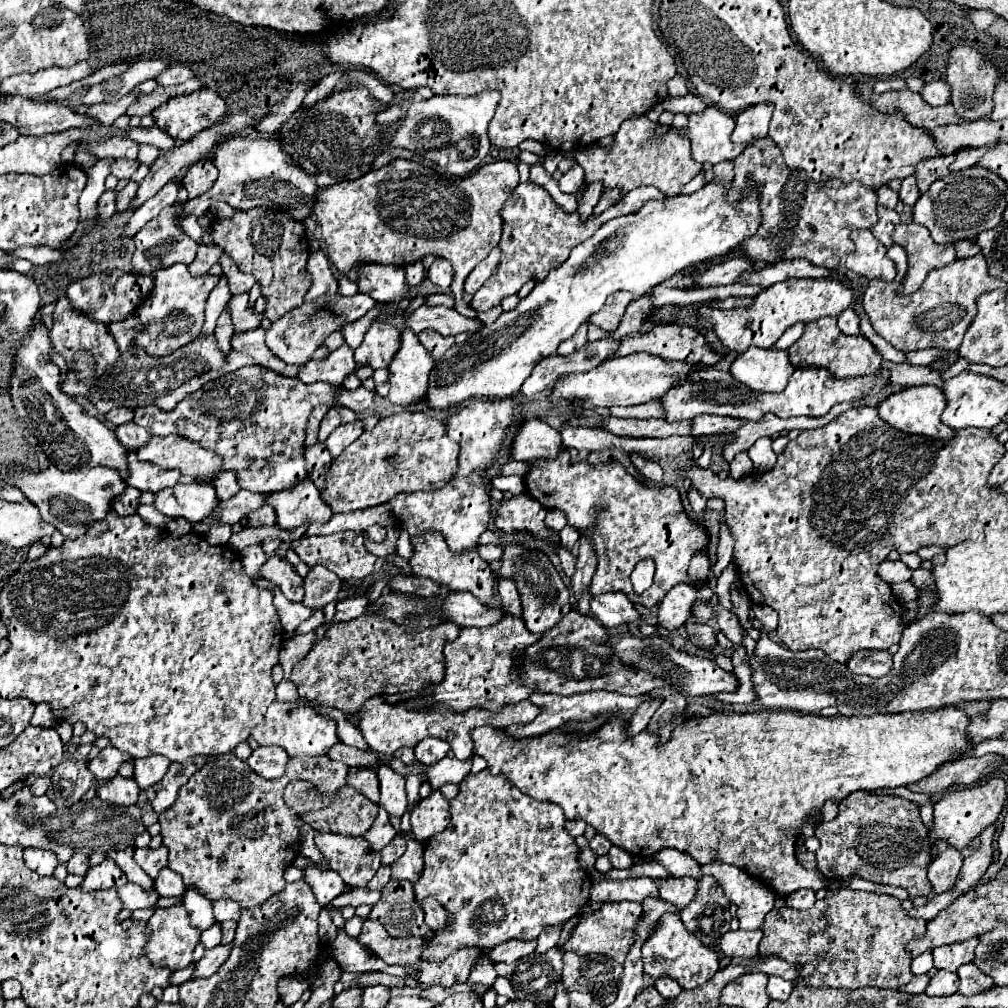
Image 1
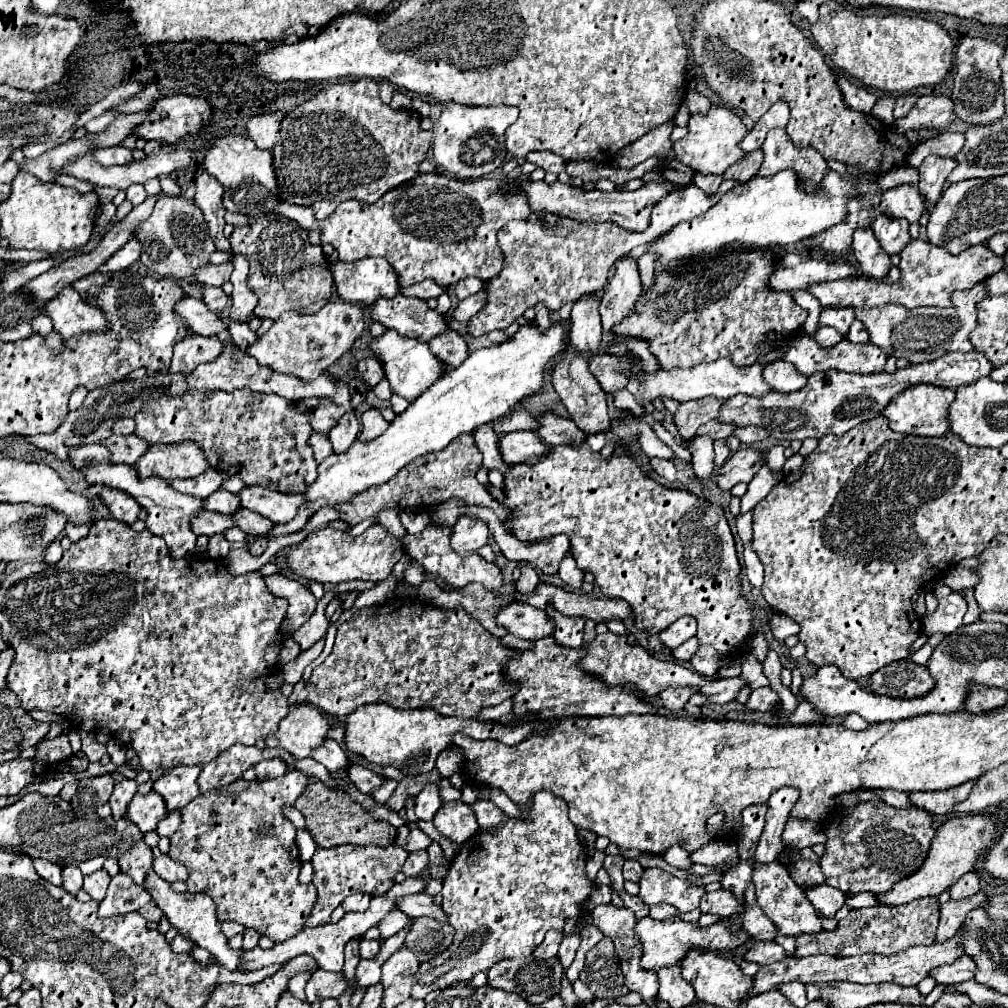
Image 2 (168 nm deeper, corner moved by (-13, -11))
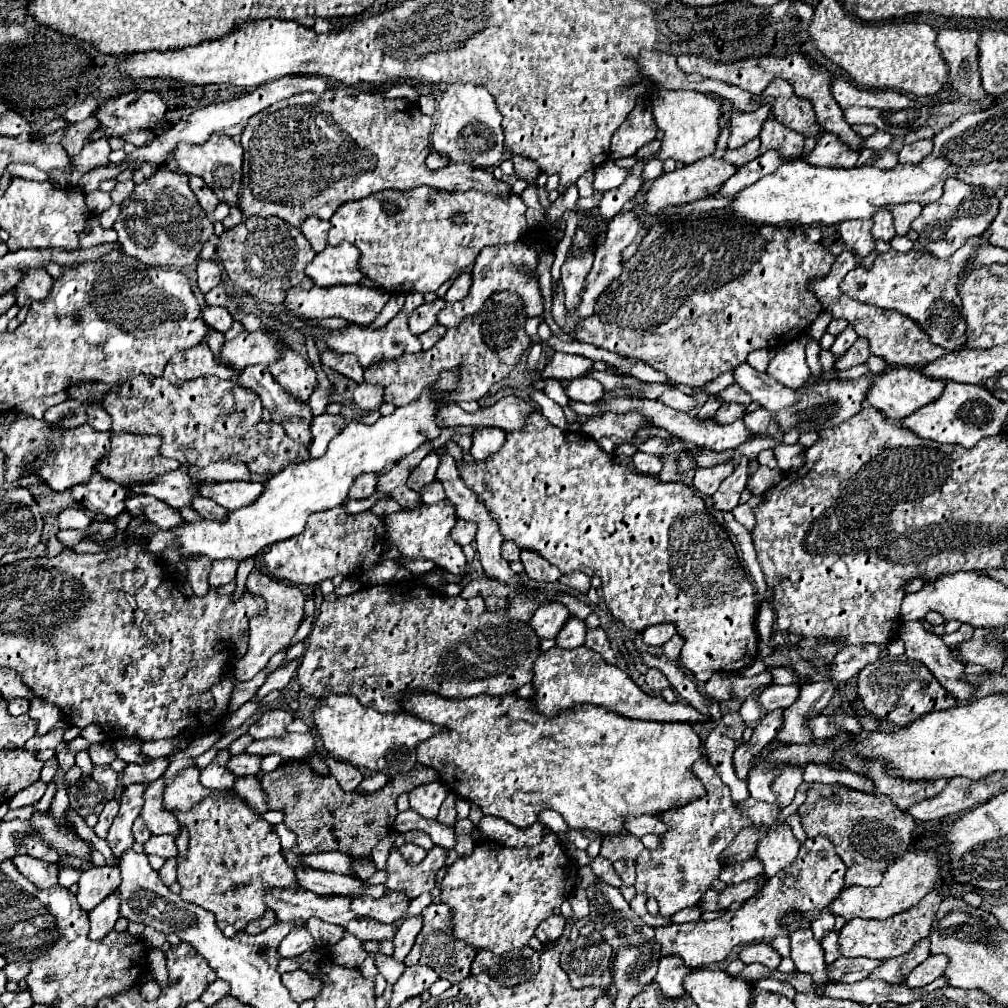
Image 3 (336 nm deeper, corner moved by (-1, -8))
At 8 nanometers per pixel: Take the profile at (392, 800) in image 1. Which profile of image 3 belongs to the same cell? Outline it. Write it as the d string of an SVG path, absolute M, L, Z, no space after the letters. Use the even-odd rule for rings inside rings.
M433 781L427 785L419 785L411 791L411 809L417 811L425 819L437 819L439 807L443 799L447 797L449 789L443 785L443 781Z

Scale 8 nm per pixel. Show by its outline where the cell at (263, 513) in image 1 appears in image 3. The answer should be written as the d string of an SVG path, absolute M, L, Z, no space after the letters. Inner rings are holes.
M195 497L193 509L205 519L227 519L227 509L223 509L215 501L209 501L209 499L203 499L203 497Z

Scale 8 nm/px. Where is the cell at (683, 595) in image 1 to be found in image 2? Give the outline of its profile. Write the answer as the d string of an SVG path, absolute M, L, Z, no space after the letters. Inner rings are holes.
M683 616L679 620L675 620L671 626L667 626L665 630L661 630L659 638L667 648L677 648L683 642L687 642L691 636L695 636L697 632L697 622L693 616Z

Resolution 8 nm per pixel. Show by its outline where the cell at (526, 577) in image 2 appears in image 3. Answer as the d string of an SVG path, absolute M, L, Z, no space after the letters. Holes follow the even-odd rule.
M503 541L503 545L501 545L501 553L503 553L503 557L505 557L507 561L519 561L519 553L521 553L521 549L519 549L513 541Z

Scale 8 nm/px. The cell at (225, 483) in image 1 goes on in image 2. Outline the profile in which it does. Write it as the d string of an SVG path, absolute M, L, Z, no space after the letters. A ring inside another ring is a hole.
M217 490L209 498L205 498L205 510L213 512L223 512L231 514L239 508L239 494L237 492L227 492L227 490Z

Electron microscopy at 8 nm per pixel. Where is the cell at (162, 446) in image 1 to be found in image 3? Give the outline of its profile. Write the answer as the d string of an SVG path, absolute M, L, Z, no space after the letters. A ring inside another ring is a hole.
M111 431L111 453L107 453L107 457L103 457L103 461L99 461L97 471L103 477L117 481L121 485L127 485L131 481L151 481L157 475L177 471L179 463L173 459L167 459L167 457L161 457L159 445L161 445L161 437L157 437L157 435L135 435L135 433Z

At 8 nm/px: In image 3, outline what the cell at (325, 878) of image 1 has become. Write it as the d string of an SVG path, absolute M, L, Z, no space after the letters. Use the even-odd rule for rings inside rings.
M387 889L387 893L383 893L383 897L379 897L379 899L373 899L373 897L353 899L351 909L353 909L353 913L357 913L361 917L369 917L379 923L395 923L397 919L401 919L407 913L409 901L411 899L403 891Z

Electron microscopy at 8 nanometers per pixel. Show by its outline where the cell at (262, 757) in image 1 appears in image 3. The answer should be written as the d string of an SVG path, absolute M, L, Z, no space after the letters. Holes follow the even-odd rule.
M241 753L237 757L231 757L231 761L227 761L227 769L231 769L231 773L235 773L237 777L247 777L247 775L257 775L259 773L259 765L261 765L259 755L249 755L249 753Z

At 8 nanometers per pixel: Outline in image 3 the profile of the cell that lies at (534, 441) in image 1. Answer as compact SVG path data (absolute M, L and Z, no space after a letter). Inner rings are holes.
M477 427L473 431L473 445L471 445L471 455L481 461L487 459L489 455L493 455L495 451L501 449L501 445L505 443L505 433L501 429L495 427Z

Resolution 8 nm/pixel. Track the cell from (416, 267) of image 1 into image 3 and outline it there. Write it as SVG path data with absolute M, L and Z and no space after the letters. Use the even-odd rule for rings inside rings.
M313 285L309 291L291 289L291 293L287 293L283 305L287 311L291 311L303 319L319 319L321 321L327 317L341 317L349 323L369 325L381 313L387 299L389 299L389 295L385 295L383 289L371 289L371 287L359 287L359 285L335 285L331 289L323 289L323 287Z

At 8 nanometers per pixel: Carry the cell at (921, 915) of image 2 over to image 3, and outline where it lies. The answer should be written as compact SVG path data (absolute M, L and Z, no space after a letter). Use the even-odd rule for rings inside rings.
M931 891L919 901L919 905L915 905L909 911L899 913L887 921L875 921L875 919L849 921L839 933L841 955L843 957L869 957L869 959L883 961L883 959L891 959L891 957L899 957L899 955L909 953L915 943L919 943L921 939L927 937L939 903L941 903L941 897L937 895L937 891Z

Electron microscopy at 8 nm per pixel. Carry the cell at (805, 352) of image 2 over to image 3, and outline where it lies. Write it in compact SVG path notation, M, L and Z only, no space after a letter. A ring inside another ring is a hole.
M859 337L859 339L853 343L853 347L847 351L845 357L837 359L837 369L851 369L851 367L855 367L855 365L859 365L859 363L865 363L869 355L871 355L869 343Z

